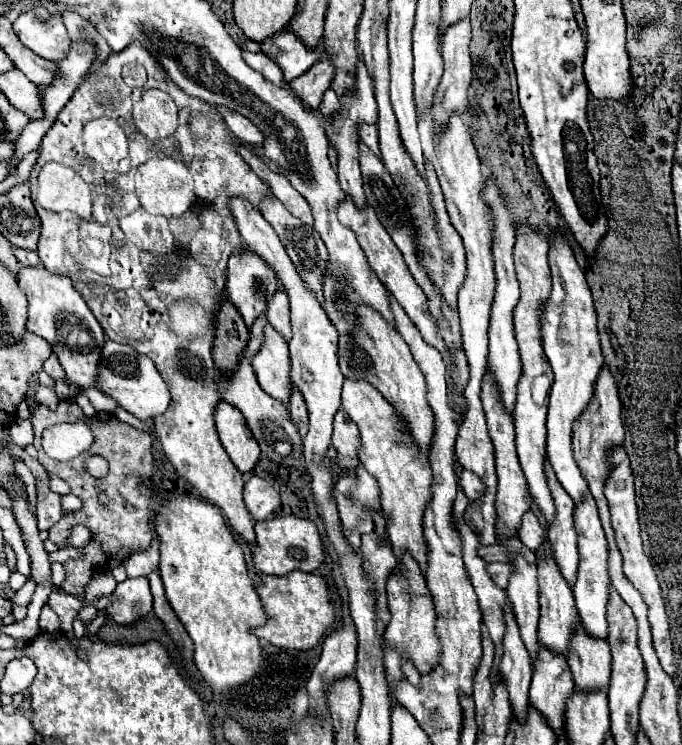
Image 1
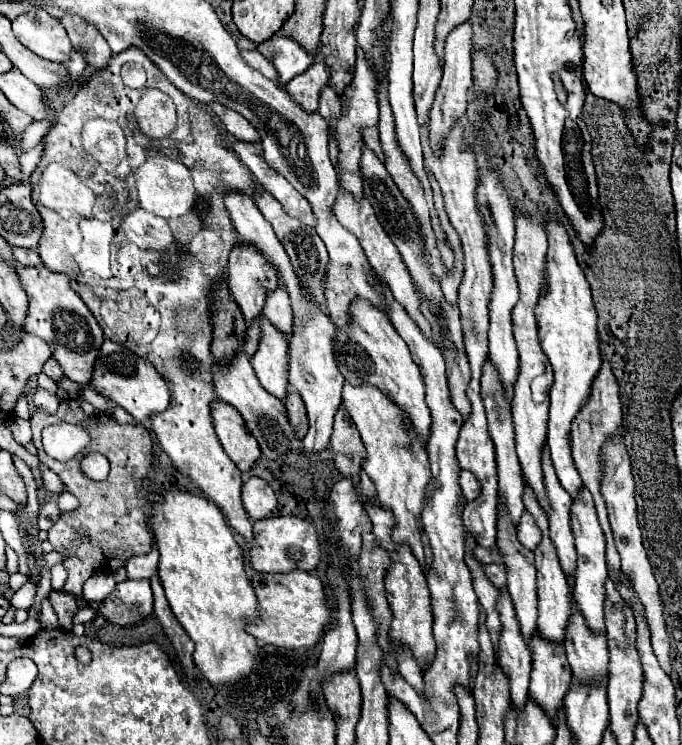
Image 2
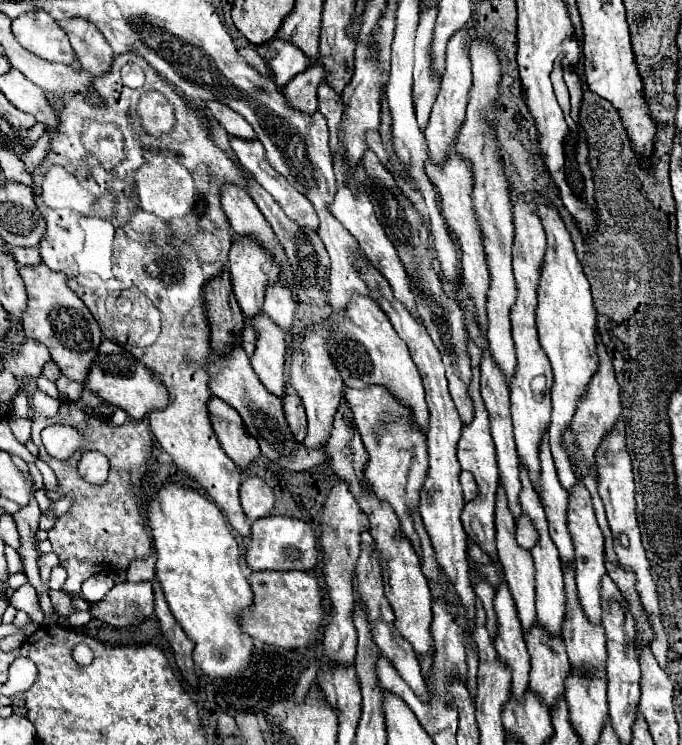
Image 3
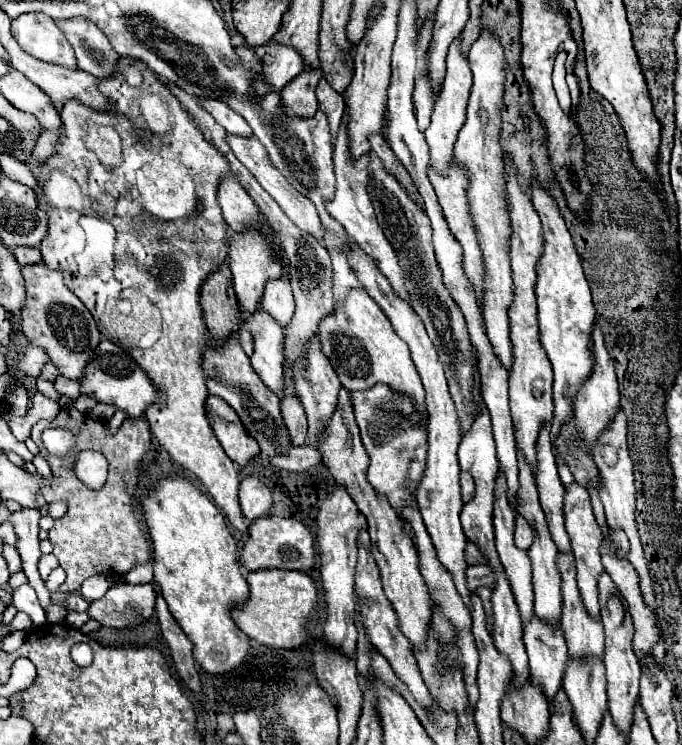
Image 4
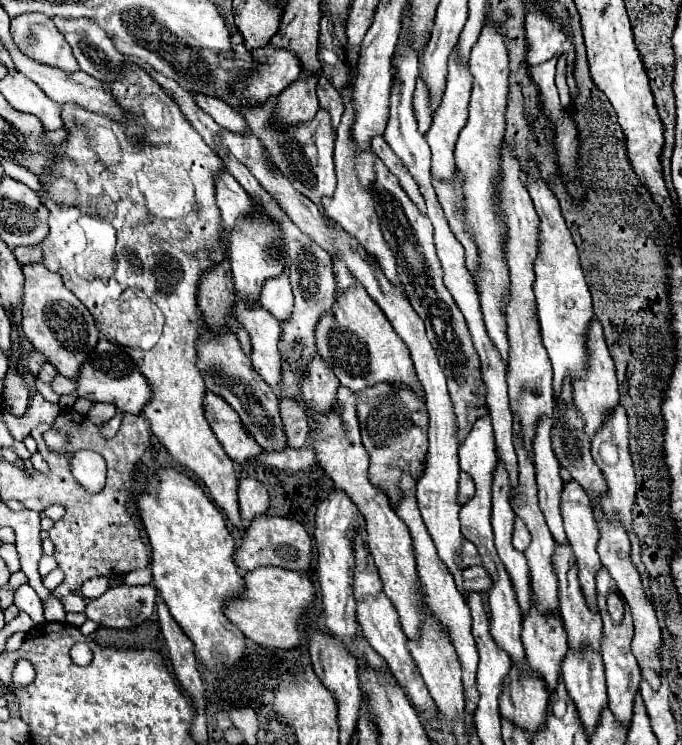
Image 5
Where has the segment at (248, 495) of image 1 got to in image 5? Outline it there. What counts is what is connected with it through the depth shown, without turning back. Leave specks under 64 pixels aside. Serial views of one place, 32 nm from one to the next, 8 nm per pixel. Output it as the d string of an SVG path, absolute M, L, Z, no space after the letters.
M242 478L240 480L238 498L240 498L240 514L244 520L252 520L252 518L268 512L270 494L264 488L264 484L258 482L256 478Z

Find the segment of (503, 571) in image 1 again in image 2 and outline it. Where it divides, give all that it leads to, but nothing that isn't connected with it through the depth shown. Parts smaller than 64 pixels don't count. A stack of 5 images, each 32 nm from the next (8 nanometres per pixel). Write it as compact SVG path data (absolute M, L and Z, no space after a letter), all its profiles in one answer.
M486 564L484 568L492 580L492 584L496 584L498 588L506 588L506 574L508 574L508 568L504 564Z

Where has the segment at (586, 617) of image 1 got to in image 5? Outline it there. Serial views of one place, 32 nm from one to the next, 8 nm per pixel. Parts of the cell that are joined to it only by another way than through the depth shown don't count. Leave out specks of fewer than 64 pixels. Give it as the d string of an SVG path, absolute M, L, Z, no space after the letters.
M568 482L564 484L564 492L562 492L562 516L564 516L564 530L568 532L568 542L576 554L576 564L578 564L578 580L580 580L580 588L584 594L584 600L588 604L588 608L592 612L598 610L596 606L596 574L602 570L600 564L600 556L596 552L598 540L600 540L600 530L598 524L594 520L594 512L592 512L592 504L590 498L586 494L586 490L576 482Z

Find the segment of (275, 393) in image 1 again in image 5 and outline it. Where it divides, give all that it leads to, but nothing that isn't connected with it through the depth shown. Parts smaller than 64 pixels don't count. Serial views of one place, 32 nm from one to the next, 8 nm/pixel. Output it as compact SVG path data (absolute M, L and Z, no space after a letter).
M236 298L234 304L234 318L248 330L252 338L252 366L254 370L262 376L262 380L278 390L282 386L282 354L278 350L280 338L282 338L282 328L280 322L264 312L260 304L254 308L248 308L244 300Z

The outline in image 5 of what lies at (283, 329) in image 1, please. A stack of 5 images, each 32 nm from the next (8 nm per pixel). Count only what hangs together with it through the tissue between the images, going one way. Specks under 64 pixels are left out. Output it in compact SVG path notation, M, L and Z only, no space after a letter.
M286 274L266 280L260 294L260 306L266 308L280 324L284 324L292 316L294 296L292 296L290 280Z

